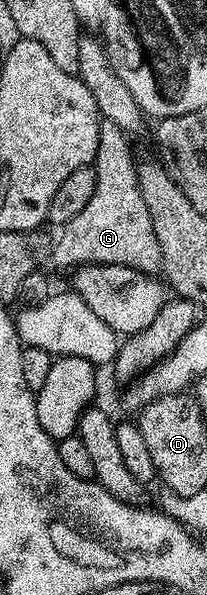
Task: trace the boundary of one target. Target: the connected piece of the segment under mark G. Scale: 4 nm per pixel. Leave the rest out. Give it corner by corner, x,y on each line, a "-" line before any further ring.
103,119
100,126
100,142
96,150
96,158
92,167
96,170
96,191
92,198
72,222
61,225
62,232
52,244
52,264
58,268
73,270
81,268
83,264
123,264
129,268
135,268
141,272
151,274
161,273
160,245
156,240
156,233
152,228
152,219
149,217
148,208
144,204
143,195
140,192
140,184
137,181
137,163
134,152
130,149
131,137
116,122

